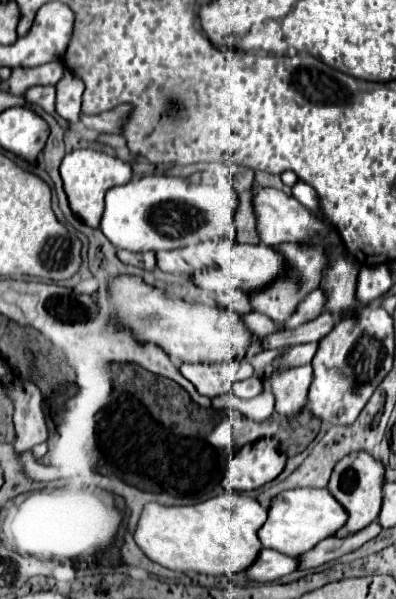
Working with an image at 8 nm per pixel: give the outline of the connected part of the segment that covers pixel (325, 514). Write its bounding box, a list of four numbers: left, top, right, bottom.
[258,488,346,556]

